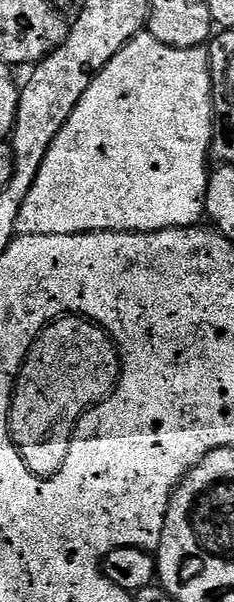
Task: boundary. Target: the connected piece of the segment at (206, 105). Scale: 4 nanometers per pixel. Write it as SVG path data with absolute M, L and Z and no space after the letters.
M139 33L124 45L124 49L120 49L120 53L116 53L116 57L112 57L112 61L108 61L106 68L98 75L94 76L94 80L88 85L88 89L84 93L84 97L80 97L80 101L76 105L74 112L68 117L68 121L64 125L64 129L60 129L60 133L56 137L56 141L52 141L52 145L48 149L48 153L44 157L44 161L40 165L40 169L36 173L36 179L32 185L32 189L28 189L28 197L24 197L24 205L20 209L20 217L16 221L16 232L18 235L88 235L91 233L149 233L152 231L177 231L184 227L196 227L203 222L206 214L206 185L208 182L208 166L206 167L206 154L211 154L212 144L216 139L216 116L214 114L214 97L212 94L212 80L210 77L210 52L205 46L194 48L170 48L168 45L161 44L152 35L147 33Z

